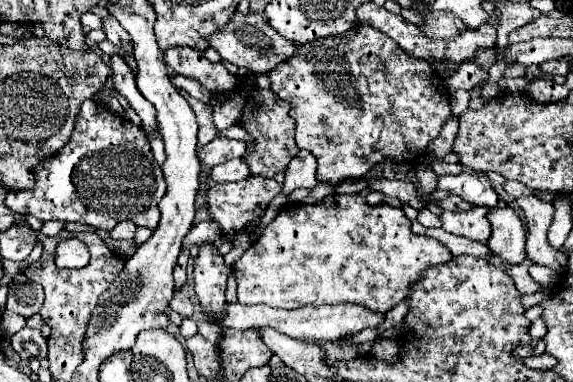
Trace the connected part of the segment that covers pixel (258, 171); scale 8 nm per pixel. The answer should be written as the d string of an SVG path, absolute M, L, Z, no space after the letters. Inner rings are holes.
M255 86L251 88L241 90L245 96L245 108L239 126L245 128L255 138L255 144L249 144L249 150L243 158L249 164L251 174L273 178L277 172L283 172L291 162L291 158L295 158L299 152L295 144L295 120L289 116L289 104L285 100L279 100L273 94L273 90L261 90Z

